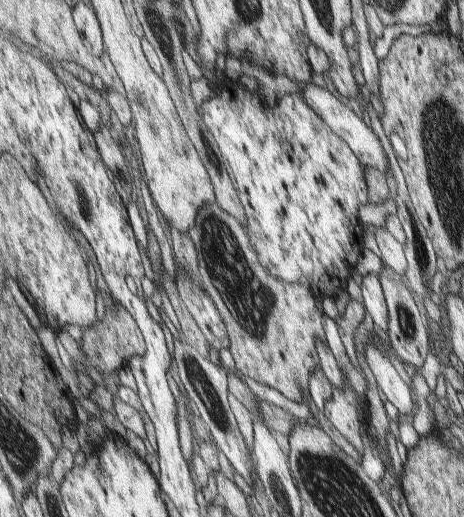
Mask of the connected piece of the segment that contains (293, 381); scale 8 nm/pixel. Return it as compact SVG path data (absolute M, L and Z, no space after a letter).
M218 203L204 204L198 210L198 221L190 231L190 237L198 247L204 287L226 325L230 337L228 351L235 369L241 375L277 390L289 400L302 402L302 394L308 393L307 381L310 381L310 374L314 373L314 368L321 366L316 343L320 340L325 342L326 339L322 321L324 315L316 305L315 295L305 285L291 284L272 277L261 264L244 225Z

